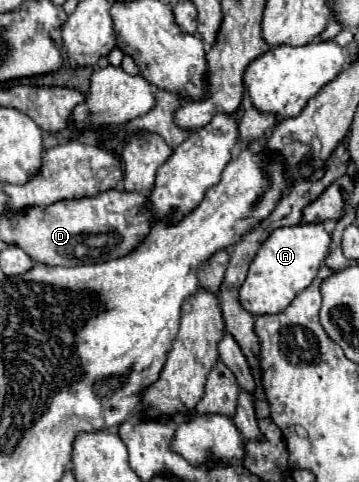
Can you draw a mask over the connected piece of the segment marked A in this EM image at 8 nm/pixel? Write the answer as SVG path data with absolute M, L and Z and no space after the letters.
M303 223L295 227L281 227L273 231L257 251L245 283L239 289L239 303L251 315L281 313L297 293L301 293L315 279L321 263L329 255L331 235L321 223Z

